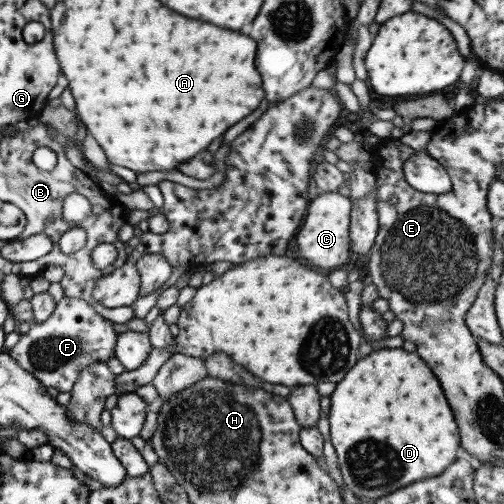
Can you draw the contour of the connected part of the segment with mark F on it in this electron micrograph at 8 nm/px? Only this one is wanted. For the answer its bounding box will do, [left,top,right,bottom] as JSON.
[5,295,117,393]

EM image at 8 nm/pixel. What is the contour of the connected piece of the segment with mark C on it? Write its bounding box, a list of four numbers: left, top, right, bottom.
[294,192,350,273]

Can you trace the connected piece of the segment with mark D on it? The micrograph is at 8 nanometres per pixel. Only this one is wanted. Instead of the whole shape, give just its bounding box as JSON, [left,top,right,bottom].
[329,348,459,501]

